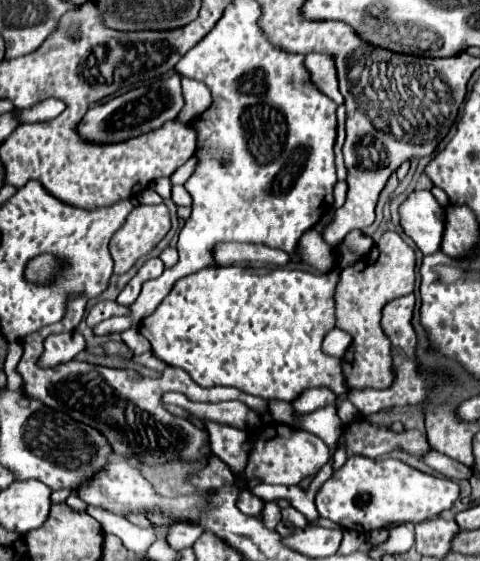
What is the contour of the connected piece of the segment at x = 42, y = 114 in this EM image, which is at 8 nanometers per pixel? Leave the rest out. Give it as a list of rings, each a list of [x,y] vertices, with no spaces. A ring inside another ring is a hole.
[[[44,99],[28,109],[16,109],[16,119],[20,123],[34,123],[34,121],[50,121],[64,111],[64,103],[60,99]]]

